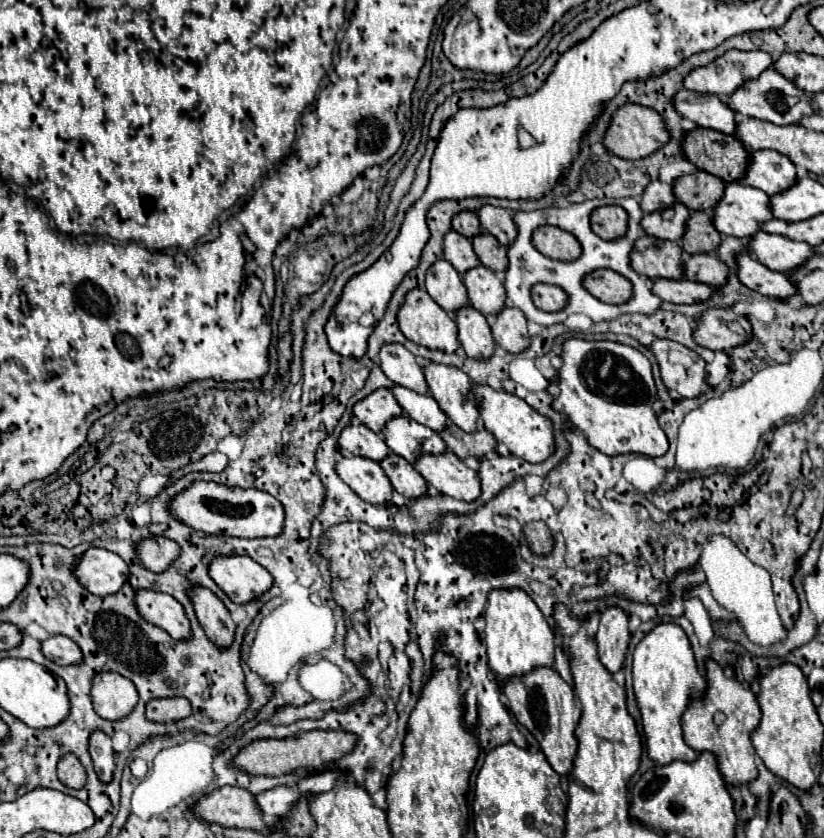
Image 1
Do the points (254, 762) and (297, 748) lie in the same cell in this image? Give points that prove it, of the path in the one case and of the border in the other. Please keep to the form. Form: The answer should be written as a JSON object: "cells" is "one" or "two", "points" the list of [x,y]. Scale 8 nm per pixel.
{"cells":"one","points":[[272,751]]}

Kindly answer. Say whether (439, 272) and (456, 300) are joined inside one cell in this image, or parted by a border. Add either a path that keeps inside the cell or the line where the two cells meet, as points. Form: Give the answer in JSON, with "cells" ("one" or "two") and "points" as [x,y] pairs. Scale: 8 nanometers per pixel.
{"cells":"one","points":[[446,299]]}

